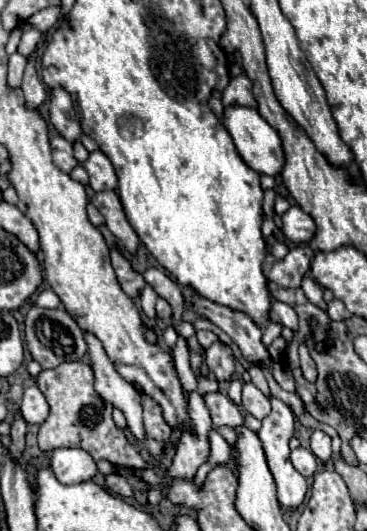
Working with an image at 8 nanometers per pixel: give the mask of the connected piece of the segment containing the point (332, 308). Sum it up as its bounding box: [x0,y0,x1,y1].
[328,300,346,320]

